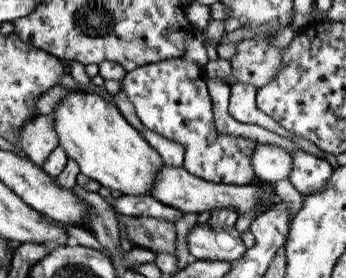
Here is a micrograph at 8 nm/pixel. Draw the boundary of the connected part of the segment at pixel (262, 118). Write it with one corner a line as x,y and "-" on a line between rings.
237,83
231,86
231,94
228,106
228,113
243,123
254,123
270,132
274,132
284,138
293,138
294,132
282,128
268,114
262,112
258,105
256,105
256,94
258,94
258,87
248,83

